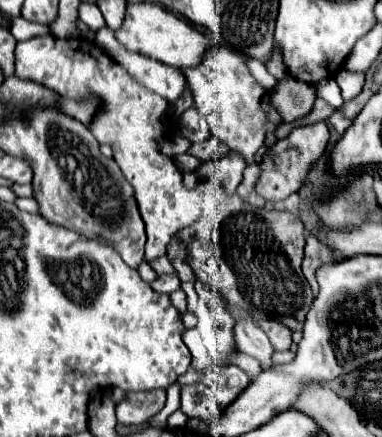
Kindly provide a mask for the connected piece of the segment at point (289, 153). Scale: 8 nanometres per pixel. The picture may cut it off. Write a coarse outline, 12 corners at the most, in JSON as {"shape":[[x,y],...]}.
{"shape":[[327,123],[297,127],[261,161],[255,191],[299,191],[329,143]]}

